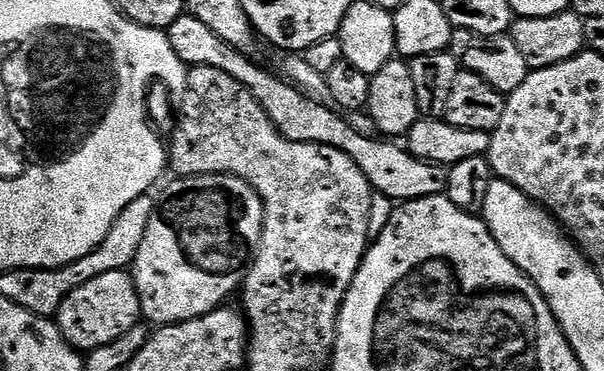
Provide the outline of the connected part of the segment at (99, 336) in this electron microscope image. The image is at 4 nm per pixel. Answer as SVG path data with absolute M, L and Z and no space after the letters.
M129 270L103 272L103 276L87 280L87 284L75 288L75 292L63 300L55 315L56 324L65 339L82 352L103 348L103 344L119 340L123 332L131 332L131 328L135 328L142 318L139 292Z

